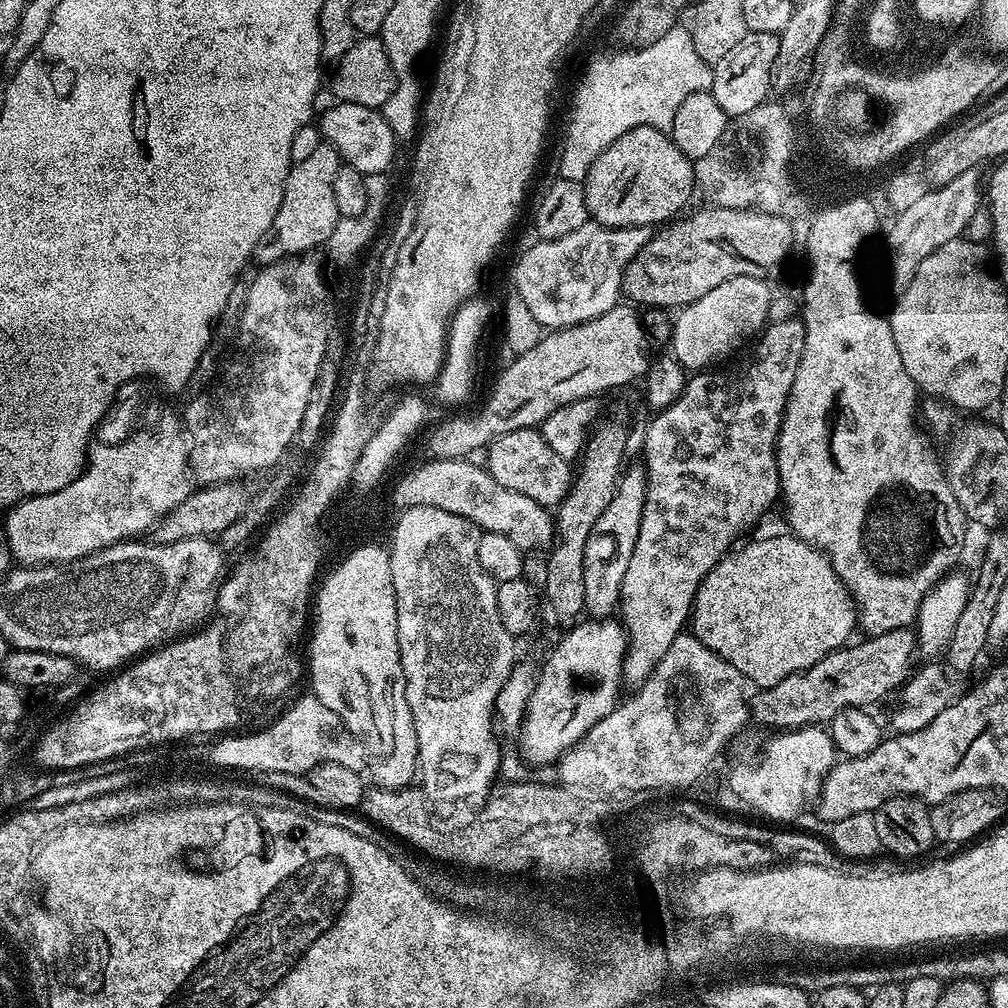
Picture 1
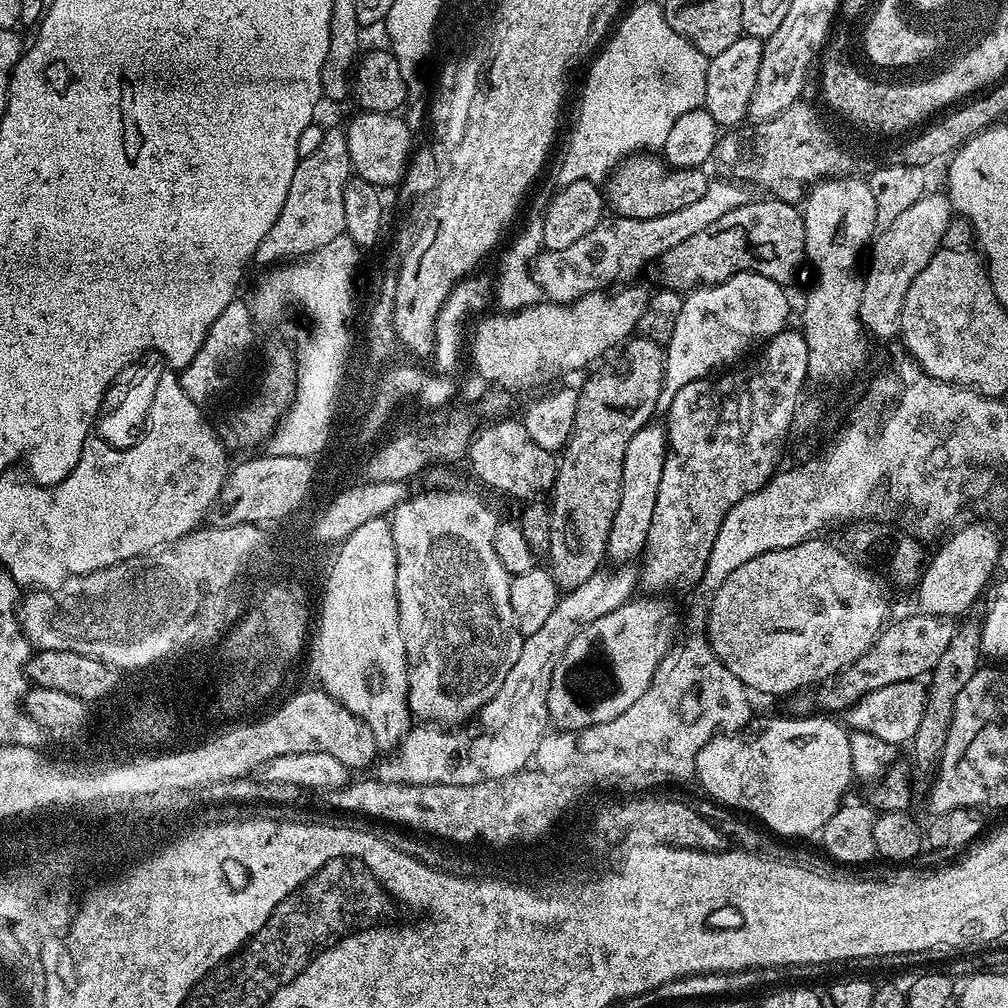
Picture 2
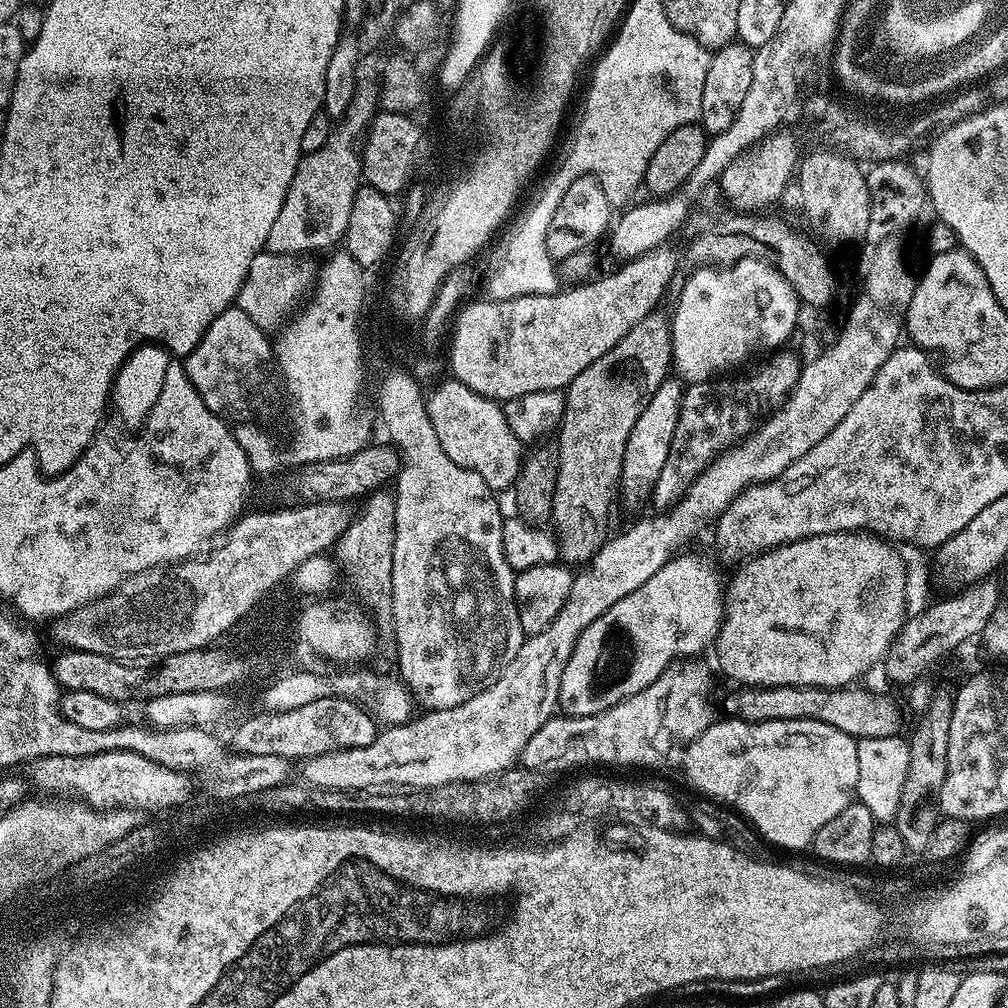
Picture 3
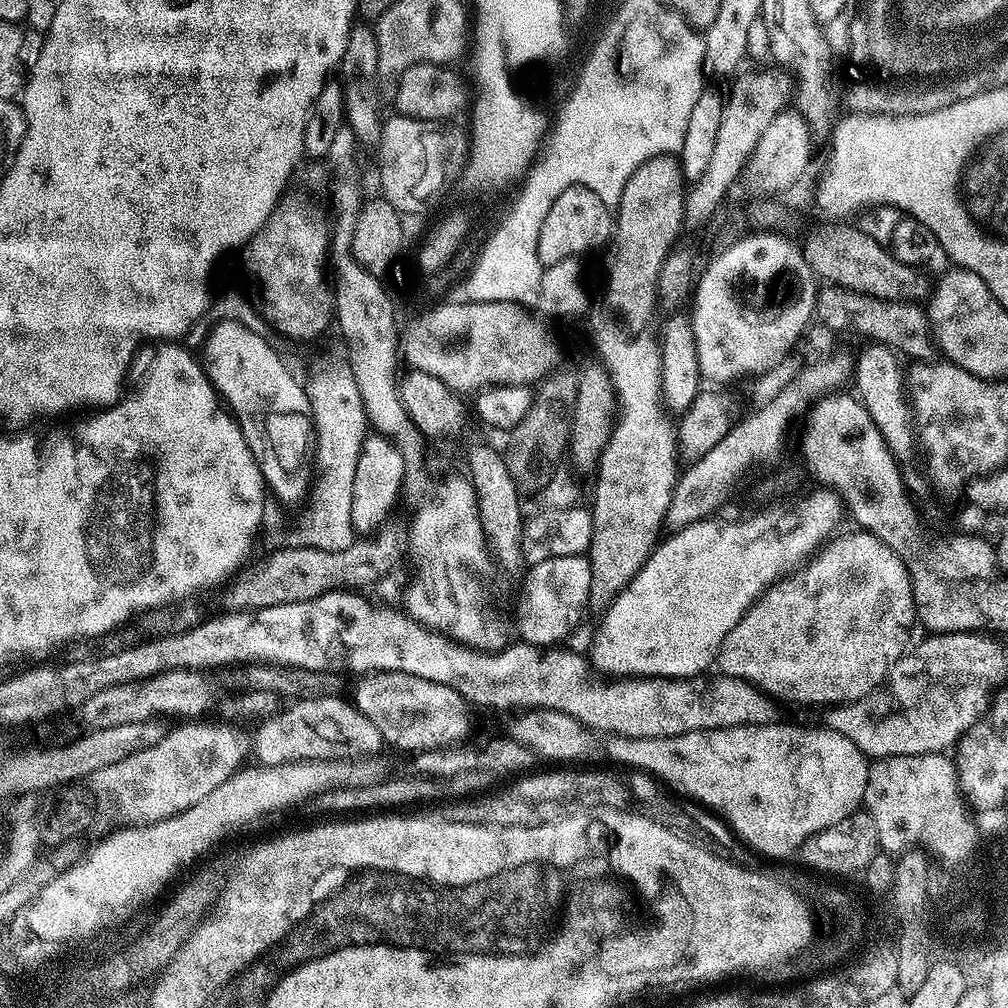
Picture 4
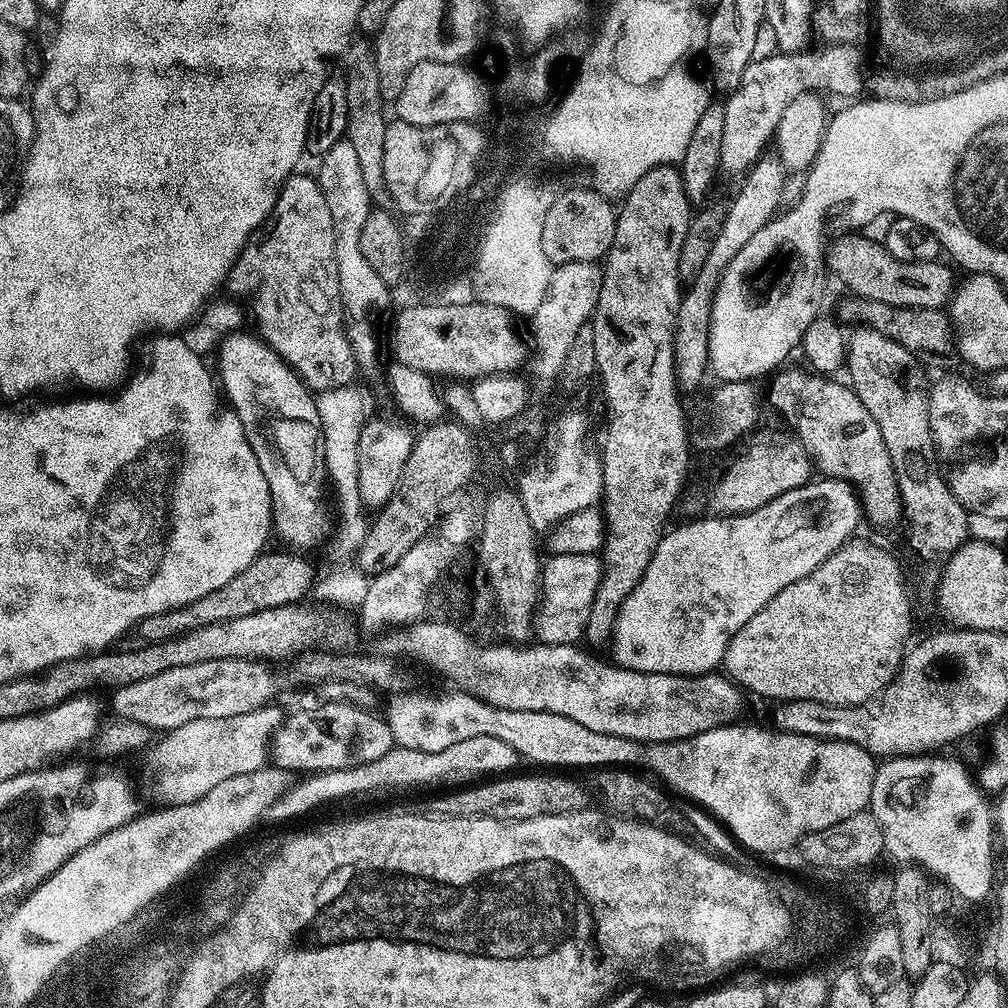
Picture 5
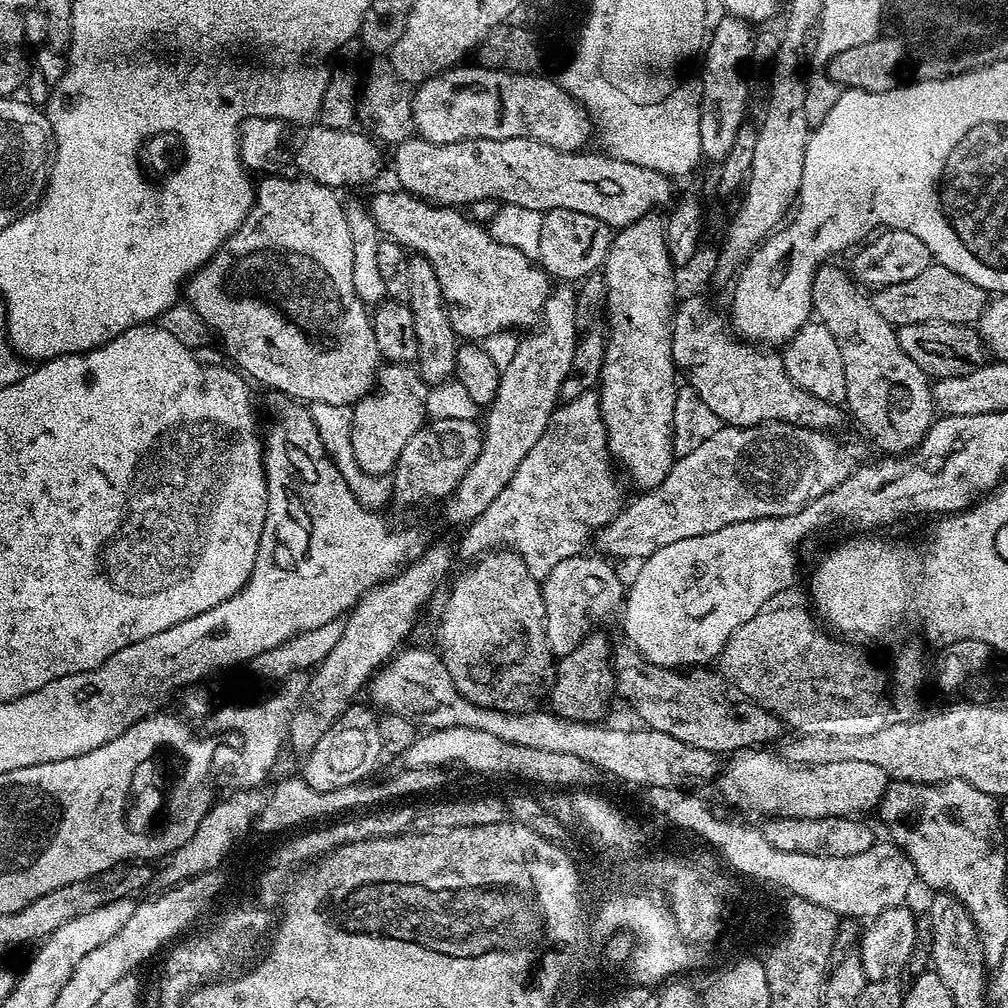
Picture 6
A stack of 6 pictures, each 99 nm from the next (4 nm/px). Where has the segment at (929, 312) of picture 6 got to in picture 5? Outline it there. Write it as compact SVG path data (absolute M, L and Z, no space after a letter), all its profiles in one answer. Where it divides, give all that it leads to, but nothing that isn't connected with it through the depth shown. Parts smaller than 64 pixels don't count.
M846 234L840 239L827 245L826 268L853 292L853 297L894 308L940 310L951 301L958 287L951 270L936 260L895 260L883 243L875 244L864 234Z

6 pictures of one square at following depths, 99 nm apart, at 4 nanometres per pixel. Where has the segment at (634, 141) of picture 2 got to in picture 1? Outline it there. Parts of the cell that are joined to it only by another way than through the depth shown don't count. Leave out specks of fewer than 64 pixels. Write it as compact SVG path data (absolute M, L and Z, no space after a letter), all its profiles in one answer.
M681 26L672 28L652 45L618 51L620 52L614 53L613 56L600 56L588 69L584 68L575 85L576 97L572 100L572 117L568 120L568 129L564 132L564 149L560 152L559 179L583 182L598 154L602 154L602 150L606 150L606 146L610 146L619 136L638 126L650 126L659 132L671 133L678 106L682 106L682 102L686 102L690 94L711 89L712 67L699 58L690 40L690 34Z

